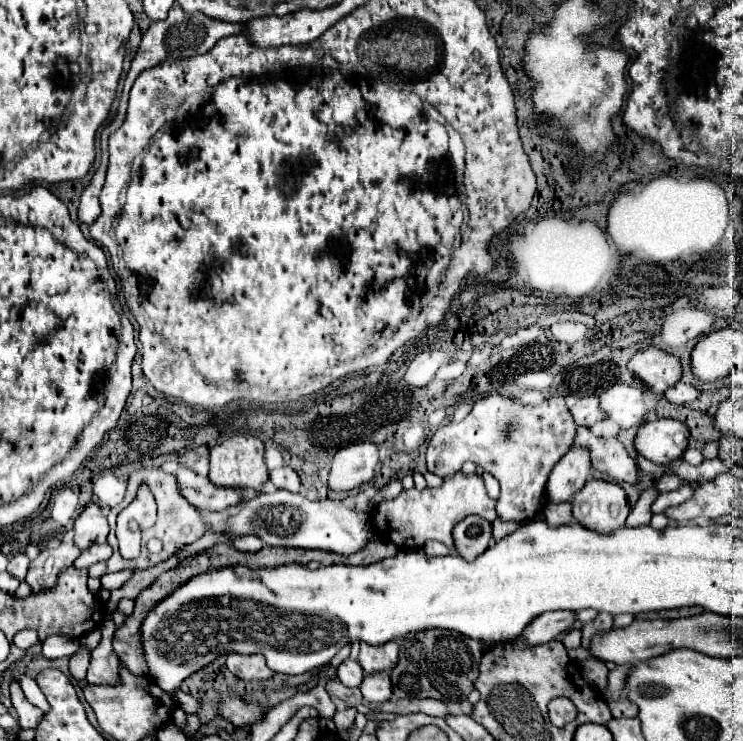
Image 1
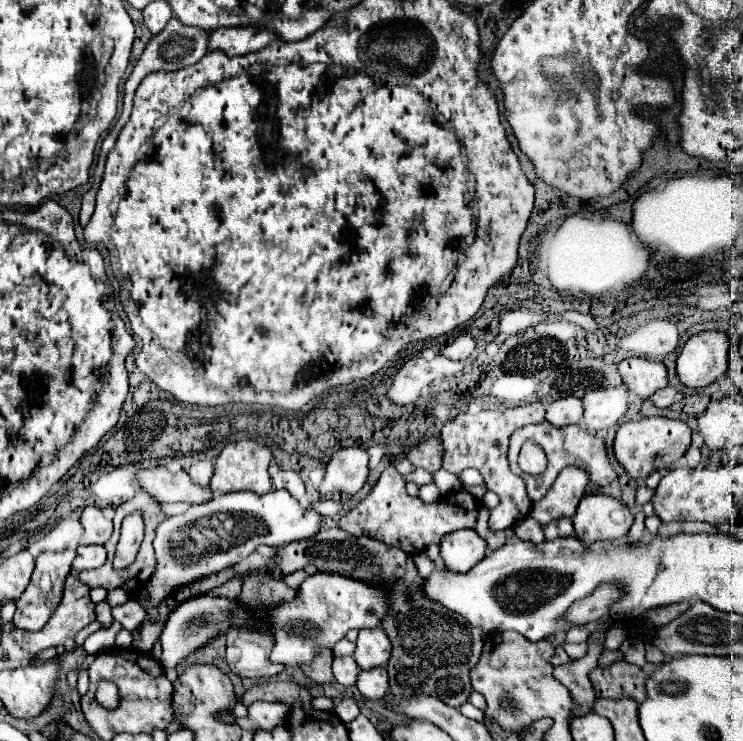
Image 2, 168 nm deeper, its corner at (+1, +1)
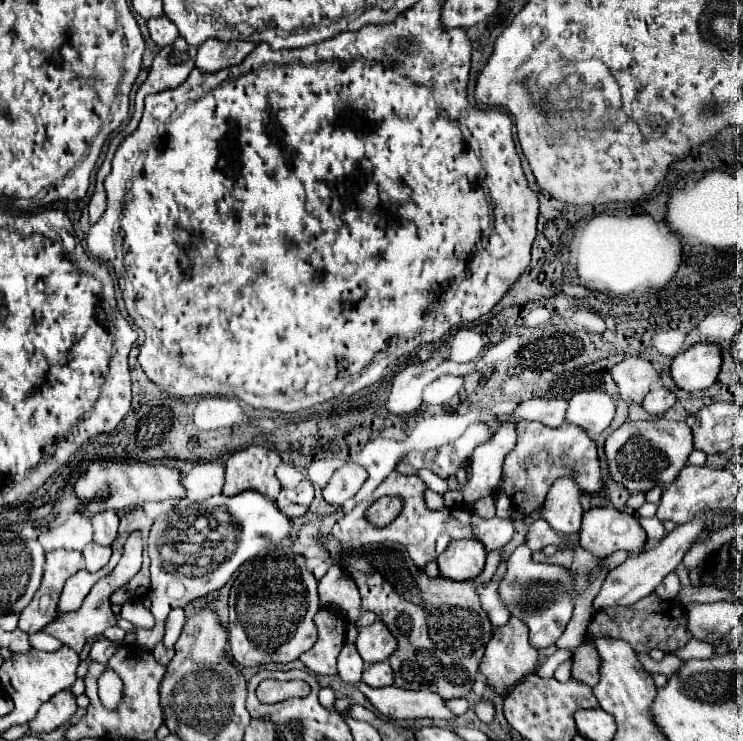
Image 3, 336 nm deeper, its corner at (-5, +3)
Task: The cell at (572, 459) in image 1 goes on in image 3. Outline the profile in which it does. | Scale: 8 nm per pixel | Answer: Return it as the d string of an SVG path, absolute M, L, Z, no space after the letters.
M559 478L559 482L555 482L555 486L549 490L541 516L557 534L573 536L579 532L583 516L579 496L579 488L575 482L571 482L571 478Z

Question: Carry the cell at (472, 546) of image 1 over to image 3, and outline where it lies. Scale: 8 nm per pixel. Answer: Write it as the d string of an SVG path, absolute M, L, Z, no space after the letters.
M451 540L447 550L437 556L439 576L447 580L475 578L485 566L487 550L479 540Z

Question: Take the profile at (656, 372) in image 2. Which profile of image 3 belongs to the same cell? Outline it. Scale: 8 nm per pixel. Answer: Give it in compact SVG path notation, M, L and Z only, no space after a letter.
M625 358L617 366L613 366L611 376L617 384L619 396L625 402L639 402L639 404L651 390L651 384L659 380L659 374L645 358Z

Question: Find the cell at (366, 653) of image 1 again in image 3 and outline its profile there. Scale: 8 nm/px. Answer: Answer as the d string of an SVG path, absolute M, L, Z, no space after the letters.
M373 622L371 626L365 628L359 626L357 632L359 636L355 640L355 646L365 664L383 662L395 650L395 638L387 630L387 626L383 626L383 622Z

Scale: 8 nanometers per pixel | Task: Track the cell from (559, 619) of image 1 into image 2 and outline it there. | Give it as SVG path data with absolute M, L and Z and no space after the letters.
M603 584L591 596L573 602L569 606L569 610L565 612L565 616L561 616L561 620L569 622L569 624L579 624L579 626L599 620L601 616L607 614L611 600L617 600L617 596L621 596L621 590L617 586Z

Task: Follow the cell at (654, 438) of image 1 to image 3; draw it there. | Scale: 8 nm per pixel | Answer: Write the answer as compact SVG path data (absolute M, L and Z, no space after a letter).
M665 418L625 422L605 442L605 460L609 476L629 494L649 492L655 486L665 486L677 480L681 468L693 452L693 434L685 422L671 422Z

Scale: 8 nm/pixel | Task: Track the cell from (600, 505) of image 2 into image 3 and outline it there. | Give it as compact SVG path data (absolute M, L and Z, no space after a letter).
M591 508L583 514L579 532L581 548L597 558L607 558L617 550L639 554L645 550L647 534L639 522L615 508Z

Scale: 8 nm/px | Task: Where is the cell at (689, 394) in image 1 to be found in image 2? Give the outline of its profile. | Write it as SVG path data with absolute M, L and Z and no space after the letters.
M667 386L667 388L663 388L661 392L655 392L655 394L651 396L653 404L659 406L659 408L667 408L667 406L679 402L681 398L683 398L683 394L681 394L677 388L673 388L673 386Z

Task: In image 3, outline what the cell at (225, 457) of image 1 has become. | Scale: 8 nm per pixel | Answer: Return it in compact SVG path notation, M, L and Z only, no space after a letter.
M247 446L233 452L227 460L223 494L237 496L245 490L259 490L263 496L275 500L281 490L275 476L279 462L279 454L263 446Z

